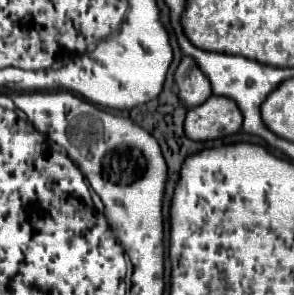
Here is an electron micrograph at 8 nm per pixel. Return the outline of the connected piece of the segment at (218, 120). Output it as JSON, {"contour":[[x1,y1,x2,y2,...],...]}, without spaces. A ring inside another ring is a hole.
{"contour":[[211,96,205,104,193,108,185,116,185,136,195,142,217,140,239,132,243,116,233,100]]}

